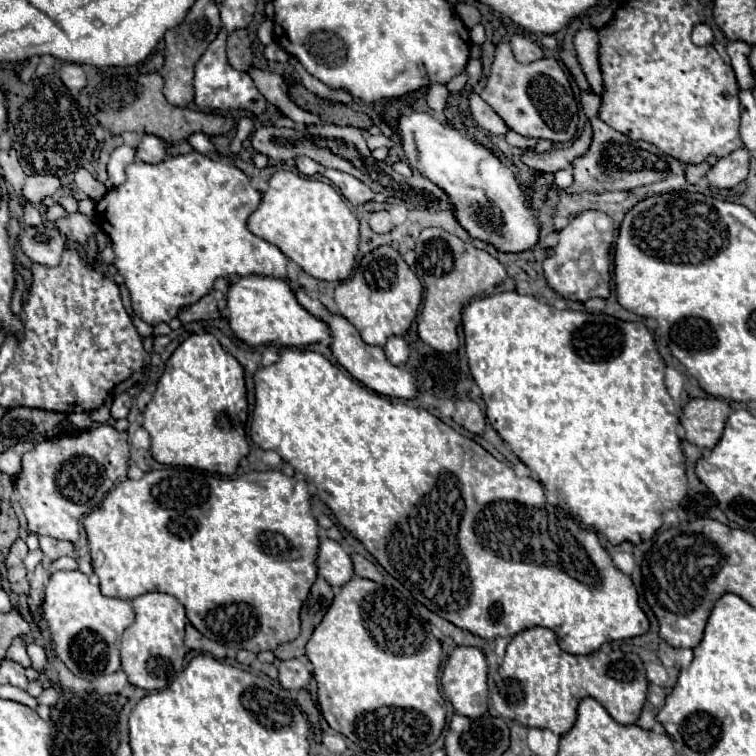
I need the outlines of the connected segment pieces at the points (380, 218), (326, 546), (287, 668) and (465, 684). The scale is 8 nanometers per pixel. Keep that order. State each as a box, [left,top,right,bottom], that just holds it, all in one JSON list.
[[367,210,393,234],[315,538,353,588],[279,660,311,690],[441,646,487,718]]

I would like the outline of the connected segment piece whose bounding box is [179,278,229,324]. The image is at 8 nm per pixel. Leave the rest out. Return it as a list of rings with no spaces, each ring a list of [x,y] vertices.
[[[223,278],[215,280],[211,292],[205,294],[195,304],[187,306],[179,314],[179,320],[183,324],[189,324],[189,322],[197,322],[197,320],[213,320],[213,318],[225,316],[225,294],[227,294],[227,288],[229,288],[227,280],[223,280]]]

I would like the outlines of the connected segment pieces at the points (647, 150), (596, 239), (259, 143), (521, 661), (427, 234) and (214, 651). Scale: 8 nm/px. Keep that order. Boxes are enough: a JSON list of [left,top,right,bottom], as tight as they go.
[[565,92,685,194],[543,210,613,302],[251,124,453,210],[499,626,649,736],[415,228,507,352],[185,624,225,660]]

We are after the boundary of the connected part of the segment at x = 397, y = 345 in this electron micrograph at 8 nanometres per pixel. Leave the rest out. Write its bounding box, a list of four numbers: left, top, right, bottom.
[385,336,409,366]

